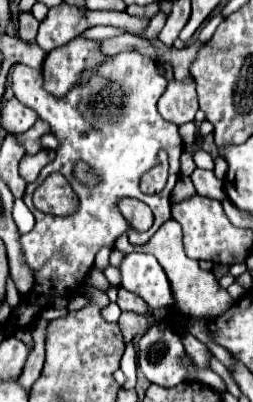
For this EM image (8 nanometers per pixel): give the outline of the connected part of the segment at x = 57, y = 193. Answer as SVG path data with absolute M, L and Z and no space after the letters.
M51 173L33 195L37 209L53 215L69 215L77 207L77 197L69 187L69 181L61 173Z

